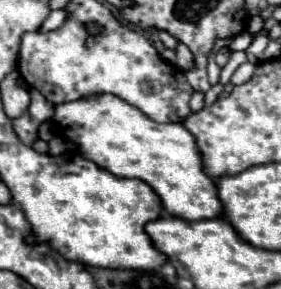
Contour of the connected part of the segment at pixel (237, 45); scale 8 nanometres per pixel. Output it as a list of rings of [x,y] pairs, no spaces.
[[[245,31],[245,33],[241,33],[241,35],[237,35],[233,41],[231,41],[231,51],[245,51],[251,43],[253,43],[253,35],[249,33],[249,31]]]

